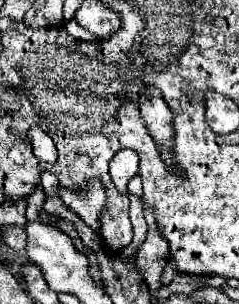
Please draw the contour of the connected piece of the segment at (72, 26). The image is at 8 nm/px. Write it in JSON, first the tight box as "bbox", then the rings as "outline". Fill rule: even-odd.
{"bbox":[65,20,101,42],"outline":[[[75,20],[67,22],[67,24],[65,24],[65,30],[67,30],[73,38],[77,38],[77,40],[85,40],[85,42],[99,42],[99,40],[101,40],[99,36],[91,36],[91,32],[85,32],[85,28],[81,28]]]}

